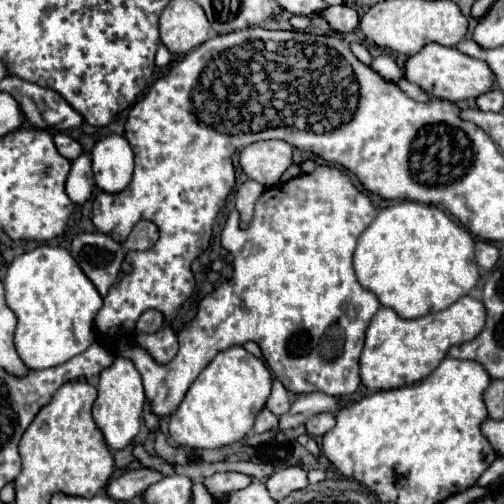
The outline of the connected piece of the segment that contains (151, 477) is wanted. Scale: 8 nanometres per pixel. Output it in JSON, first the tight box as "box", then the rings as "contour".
{"box":[108,468,162,500],"contour":[[[152,468],[128,470],[108,484],[108,496],[114,500],[130,500],[134,496],[140,496],[144,488],[158,480],[162,480],[162,474]]]}

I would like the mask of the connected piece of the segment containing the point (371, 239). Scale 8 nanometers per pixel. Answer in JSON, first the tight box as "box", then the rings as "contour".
{"box":[354,202,480,318],"contour":[[[398,202],[380,210],[376,220],[358,238],[358,248],[354,252],[354,272],[358,282],[378,296],[382,306],[392,308],[404,318],[420,318],[428,312],[440,312],[448,308],[460,296],[466,296],[480,278],[474,258],[472,234],[464,226],[456,224],[440,208],[420,202]]]}

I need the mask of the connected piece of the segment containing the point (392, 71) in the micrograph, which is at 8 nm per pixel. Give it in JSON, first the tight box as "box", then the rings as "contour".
{"box":[370,56,402,82],"contour":[[[378,56],[378,58],[374,58],[374,62],[372,62],[372,66],[370,66],[374,72],[378,72],[384,80],[388,80],[388,82],[398,82],[400,78],[402,78],[402,70],[398,68],[398,64],[392,60],[392,58],[388,58],[388,56]]]}

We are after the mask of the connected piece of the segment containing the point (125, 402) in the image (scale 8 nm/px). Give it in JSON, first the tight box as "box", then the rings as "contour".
{"box":[92,358,144,448],"contour":[[[116,358],[108,368],[100,372],[100,382],[98,382],[98,398],[94,402],[92,414],[98,424],[98,428],[104,432],[104,440],[110,448],[124,448],[128,446],[134,436],[140,430],[140,416],[144,408],[144,388],[142,388],[142,378],[132,360],[128,358]]]}

